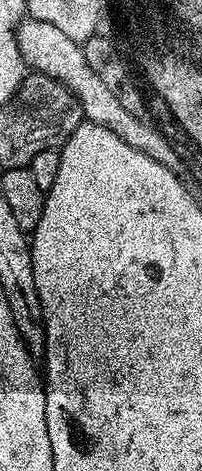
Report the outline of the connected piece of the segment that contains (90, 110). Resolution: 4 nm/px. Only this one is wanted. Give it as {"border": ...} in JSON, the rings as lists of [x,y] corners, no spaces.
{"border":[[[30,17],[24,18],[17,28],[19,36],[19,52],[23,54],[24,64],[32,72],[40,75],[48,75],[61,85],[65,85],[77,97],[77,101],[83,110],[84,120],[88,123],[96,123],[109,133],[117,133],[125,145],[133,145],[137,153],[145,153],[145,157],[153,157],[153,161],[161,161],[169,170],[179,173],[184,170],[182,157],[175,152],[174,145],[170,138],[154,122],[142,123],[140,116],[136,112],[125,109],[121,101],[117,101],[116,95],[106,87],[105,81],[93,73],[89,61],[85,61],[85,53],[82,46],[73,44],[61,29],[56,29],[54,25],[49,25],[45,21],[39,21]]]}

